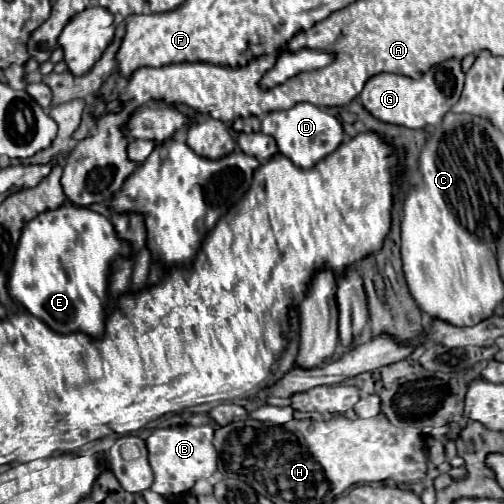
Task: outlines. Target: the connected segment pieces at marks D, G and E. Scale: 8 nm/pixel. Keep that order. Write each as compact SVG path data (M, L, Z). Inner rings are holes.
M300 102L286 112L282 110L282 112L266 114L262 118L262 132L272 136L278 144L278 150L284 156L288 156L298 168L312 168L324 156L332 154L344 140L342 124L326 110L322 110L314 104L308 104L308 102Z
M452 58L432 66L422 78L408 78L398 74L378 74L370 78L360 94L362 106L378 120L388 124L400 124L406 128L424 128L440 124L444 114L458 102L464 88L462 62Z
M78 206L48 210L30 220L20 236L8 294L52 330L82 332L94 340L104 336L104 308L108 304L108 268L116 256L130 256L130 246L120 242L110 220Z

